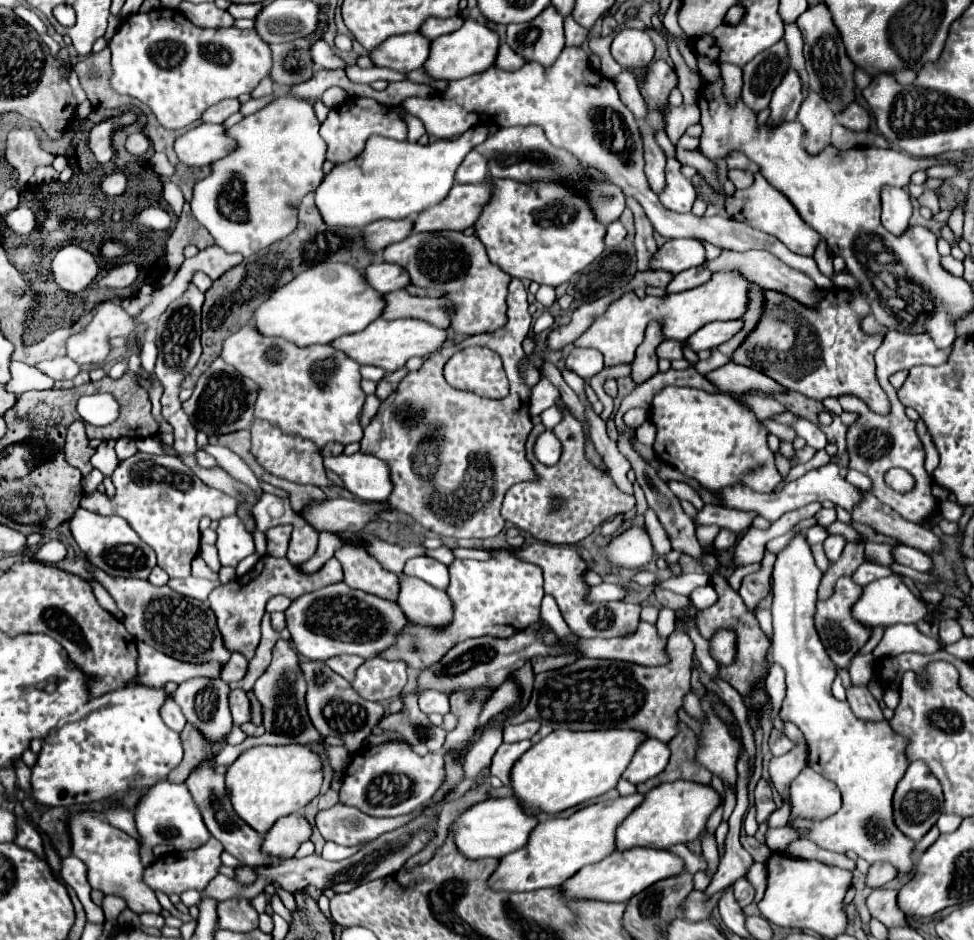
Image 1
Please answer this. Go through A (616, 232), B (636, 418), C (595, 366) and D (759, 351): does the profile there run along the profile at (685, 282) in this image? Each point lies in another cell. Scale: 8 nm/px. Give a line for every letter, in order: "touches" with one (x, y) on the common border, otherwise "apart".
A: apart
B: apart
C: apart
D: apart

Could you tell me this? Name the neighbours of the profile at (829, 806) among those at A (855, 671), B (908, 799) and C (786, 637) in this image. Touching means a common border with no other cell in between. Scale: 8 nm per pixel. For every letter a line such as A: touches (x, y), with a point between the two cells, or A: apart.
A: apart
B: apart
C: touches (837, 789)

